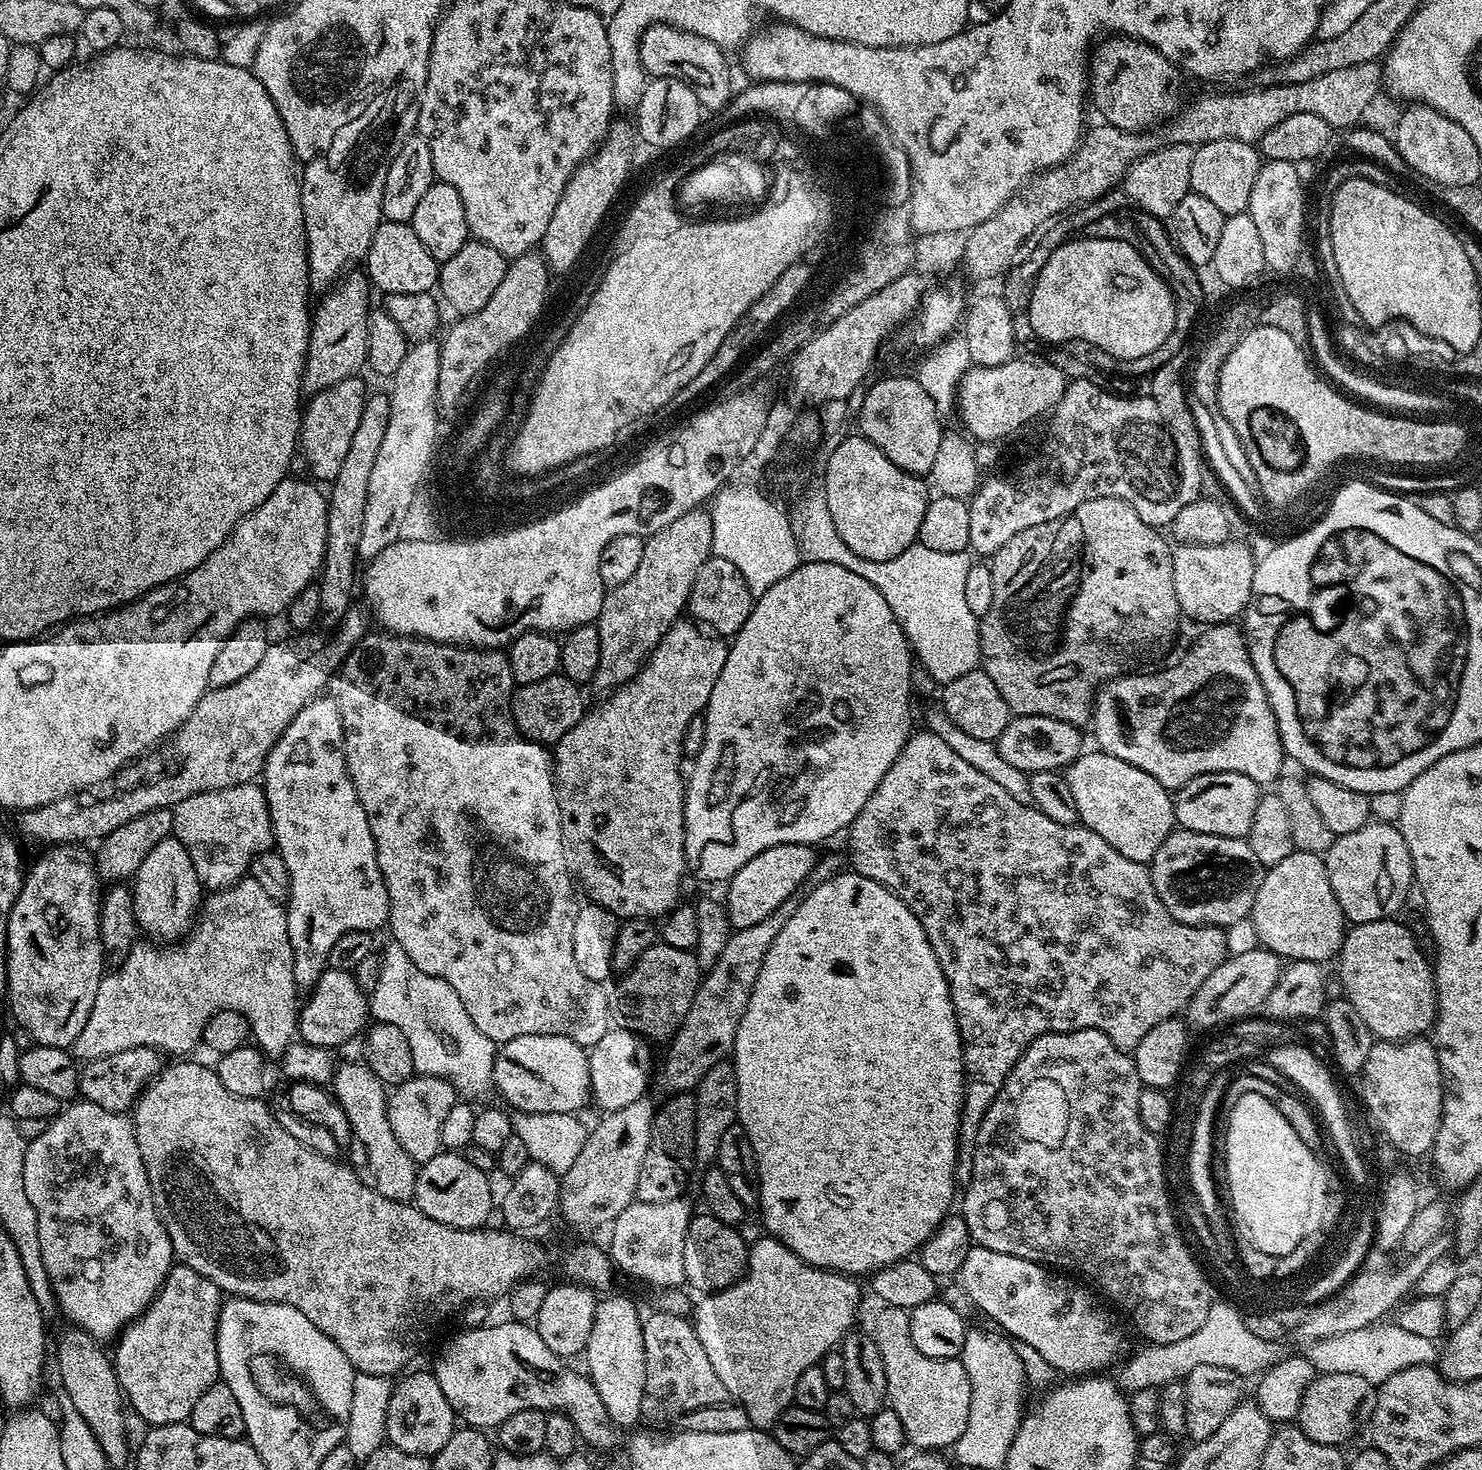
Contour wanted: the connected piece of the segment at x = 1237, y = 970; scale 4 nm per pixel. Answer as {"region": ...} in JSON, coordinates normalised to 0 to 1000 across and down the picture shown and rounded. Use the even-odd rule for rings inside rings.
{"region":[[[849,644],[846,646],[841,646],[841,649],[829,650],[802,680],[801,696],[805,700],[821,699],[823,700],[824,698],[831,697],[832,694],[838,694],[850,689],[848,688],[850,686],[851,688],[855,684],[857,673],[860,673],[864,661],[864,651],[860,650],[856,645],[852,644]]]}

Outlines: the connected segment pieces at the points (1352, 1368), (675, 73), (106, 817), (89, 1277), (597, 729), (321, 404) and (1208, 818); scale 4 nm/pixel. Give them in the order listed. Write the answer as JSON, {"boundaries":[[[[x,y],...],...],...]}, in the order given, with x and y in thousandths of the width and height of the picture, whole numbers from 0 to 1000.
{"boundaries":[[[[929,899],[924,903],[911,905],[908,907],[900,907],[883,914],[881,918],[883,926],[891,935],[916,935],[927,943],[935,940],[943,932],[949,932],[955,928],[963,928],[970,922],[970,915],[966,912],[945,903],[942,899]]],[[[439,16],[432,24],[432,45],[438,52],[457,53],[468,61],[473,74],[485,77],[495,65],[494,49],[491,47],[489,33],[453,16]]],[[[237,412],[225,429],[217,431],[220,433],[200,431],[197,433],[198,435],[182,437],[179,445],[177,445],[177,449],[174,450],[174,453],[171,453],[171,456],[169,456],[169,459],[166,459],[166,461],[161,461],[161,464],[155,467],[141,467],[126,491],[123,491],[121,496],[116,499],[110,506],[103,509],[100,514],[94,514],[84,522],[80,522],[74,529],[63,535],[49,539],[36,546],[31,546],[31,548],[11,552],[11,565],[19,571],[28,571],[30,576],[57,576],[59,571],[70,572],[71,569],[80,565],[80,562],[88,559],[88,556],[93,556],[93,554],[99,554],[99,551],[117,550],[123,544],[134,539],[146,538],[150,535],[172,531],[178,524],[178,519],[185,505],[188,505],[193,494],[198,491],[201,483],[204,483],[204,480],[209,479],[219,469],[219,465],[221,462],[222,465],[227,459],[229,452],[239,442],[241,437],[249,432],[248,423],[250,424],[250,416],[248,413]]],[[[55,748],[54,751],[49,750],[43,755],[38,757],[29,765],[30,767],[24,773],[18,776],[16,782],[16,793],[15,793],[15,804],[18,806],[18,815],[20,815],[20,820],[23,820],[23,826],[26,826],[26,848],[28,850],[28,861],[32,867],[35,876],[35,884],[40,889],[42,895],[51,903],[61,907],[65,913],[75,912],[80,910],[81,907],[99,892],[103,887],[103,884],[107,881],[113,865],[117,861],[117,852],[115,842],[111,838],[111,832],[105,822],[105,818],[101,810],[101,804],[99,799],[99,793],[96,790],[96,785],[93,782],[92,769],[86,759],[75,756],[69,752],[63,752],[61,749]]],[[[462,424],[454,424],[445,435],[442,442],[435,450],[430,459],[424,465],[419,465],[412,472],[408,473],[406,476],[408,477],[403,482],[397,481],[392,487],[391,490],[374,507],[375,550],[378,552],[378,567],[382,586],[385,588],[385,593],[390,599],[391,603],[392,605],[394,603],[399,609],[397,610],[399,614],[406,615],[417,624],[445,624],[453,620],[457,617],[456,609],[459,607],[459,598],[461,597],[462,593],[463,594],[462,587],[462,537],[463,533],[460,528],[459,531],[460,506],[464,493],[469,490],[478,482],[476,481],[478,476],[481,476],[482,464],[484,464],[484,459],[487,459],[487,453],[490,453],[492,439],[488,435],[473,429],[469,424]]],[[[242,255],[233,257],[220,265],[213,267],[211,272],[207,273],[202,284],[202,298],[201,307],[206,310],[208,320],[210,326],[213,328],[220,327],[224,328],[235,308],[236,301],[238,300],[239,294],[242,287],[244,285],[247,266]]],[[[835,525],[811,527],[800,532],[800,535],[798,535],[793,539],[794,561],[811,567],[839,570],[845,563],[846,554],[851,544],[851,534],[841,529],[841,527]]]]}

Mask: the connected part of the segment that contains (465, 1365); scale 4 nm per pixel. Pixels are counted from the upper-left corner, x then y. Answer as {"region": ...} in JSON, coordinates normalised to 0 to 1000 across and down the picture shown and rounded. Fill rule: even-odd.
{"region":[[[341,899],[312,904],[313,906],[299,914],[290,929],[308,964],[315,971],[332,973],[351,959],[379,959],[398,984],[412,986],[416,980],[416,973],[399,939],[393,934],[385,932],[368,916],[358,900]]]}

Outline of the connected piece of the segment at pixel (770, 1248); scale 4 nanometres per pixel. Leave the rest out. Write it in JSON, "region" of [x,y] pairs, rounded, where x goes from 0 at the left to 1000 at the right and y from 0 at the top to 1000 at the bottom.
{"region":[[[518,839],[513,840],[513,844],[507,844],[505,850],[505,861],[501,863],[501,867],[496,873],[491,876],[487,876],[485,879],[479,879],[472,882],[470,887],[470,893],[466,893],[466,897],[468,903],[471,907],[471,913],[474,913],[474,918],[476,918],[476,924],[479,924],[479,929],[482,929],[482,935],[484,935],[484,938],[487,939],[487,943],[493,946],[493,948],[503,959],[505,969],[513,973],[520,972],[523,966],[535,954],[534,948],[536,947],[536,940],[538,935],[545,931],[549,931],[553,929],[554,924],[558,920],[562,919],[573,908],[576,903],[575,897],[578,895],[578,889],[580,887],[580,876],[576,869],[569,865],[561,865],[559,863],[550,863],[548,860],[545,860],[536,850],[533,850],[528,844],[523,841]]]}

